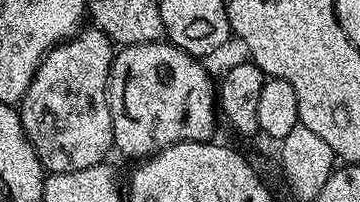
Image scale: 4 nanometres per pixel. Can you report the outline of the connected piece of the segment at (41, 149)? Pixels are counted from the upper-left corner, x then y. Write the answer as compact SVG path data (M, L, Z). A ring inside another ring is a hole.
M89 26L80 29L79 32L75 33L69 40L54 46L50 51L43 56L43 60L38 66L34 74L32 82L29 84L29 88L26 94L22 97L18 107L19 116L22 118L22 128L23 132L30 140L30 144L34 148L34 152L37 154L39 161L41 162L43 169L46 173L55 175L57 173L72 173L73 170L83 170L88 169L89 166L102 163L107 157L106 154L114 147L114 140L112 138L112 116L111 108L108 106L107 102L107 84L108 78L111 74L111 63L114 60L114 47L107 35L103 31L99 30L94 26Z

